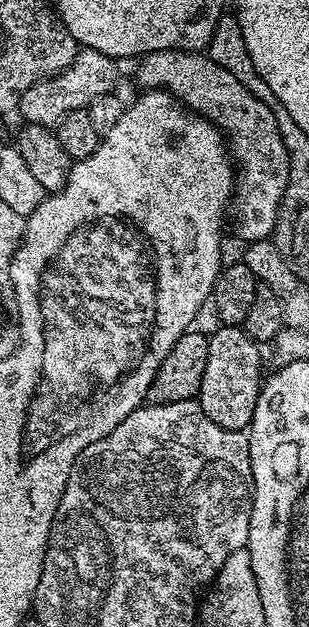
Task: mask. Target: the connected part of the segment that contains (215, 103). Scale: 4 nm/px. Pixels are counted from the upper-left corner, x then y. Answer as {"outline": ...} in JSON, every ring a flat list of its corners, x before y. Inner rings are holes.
{"outline":[[156,49,139,58,136,81,141,90,163,89,185,109,205,117,226,138,229,154,238,166,236,187,230,202,230,229,244,243,266,241,273,236,276,220,284,205,284,192,290,178,290,159,270,107,262,103,226,67,218,67,207,55,187,49]]}

